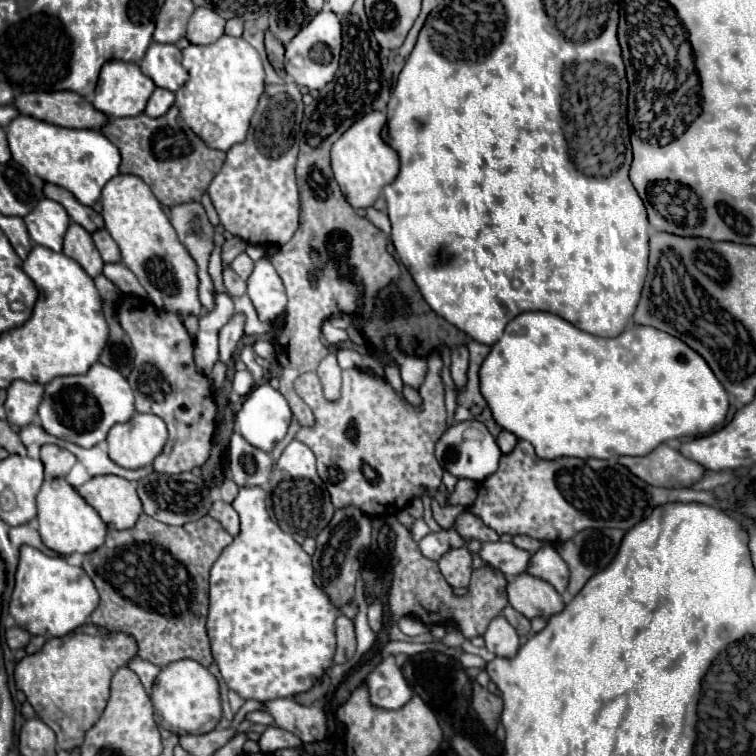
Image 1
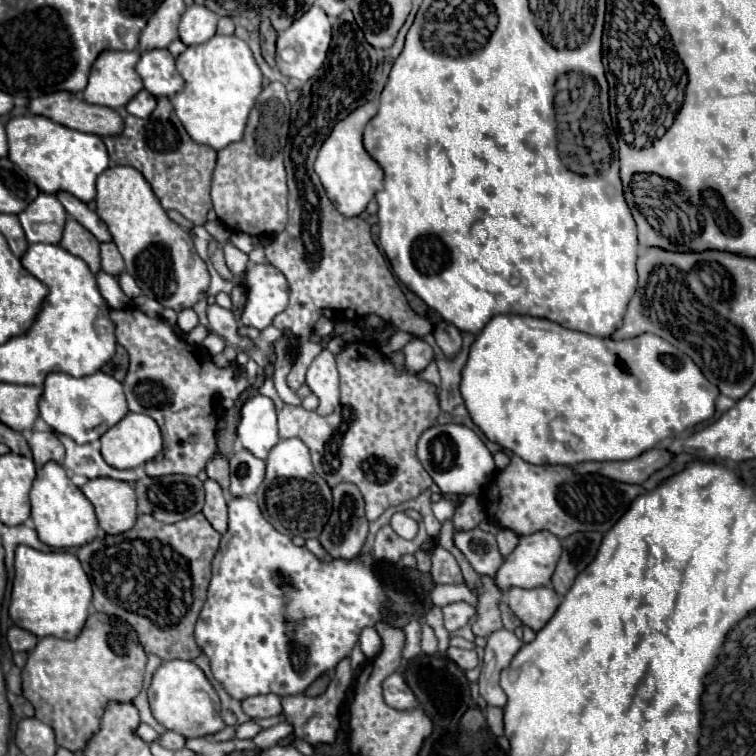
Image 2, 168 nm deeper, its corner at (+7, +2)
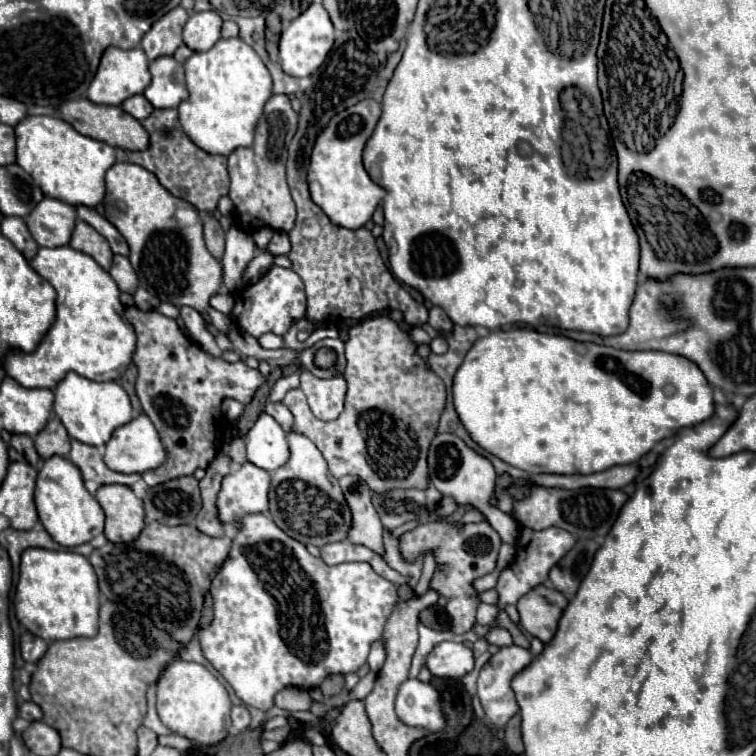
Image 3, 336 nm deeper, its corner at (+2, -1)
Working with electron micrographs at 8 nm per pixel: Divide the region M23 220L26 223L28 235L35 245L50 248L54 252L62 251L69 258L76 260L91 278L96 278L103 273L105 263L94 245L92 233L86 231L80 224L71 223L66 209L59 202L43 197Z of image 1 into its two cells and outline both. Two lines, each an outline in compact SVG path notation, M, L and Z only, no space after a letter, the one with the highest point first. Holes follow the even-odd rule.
M43 197L23 220L35 245L50 248L54 252L63 250L63 241L71 218L62 204Z
M70 223L63 241L62 253L76 260L91 278L103 273L105 263L94 245L92 233L80 224Z

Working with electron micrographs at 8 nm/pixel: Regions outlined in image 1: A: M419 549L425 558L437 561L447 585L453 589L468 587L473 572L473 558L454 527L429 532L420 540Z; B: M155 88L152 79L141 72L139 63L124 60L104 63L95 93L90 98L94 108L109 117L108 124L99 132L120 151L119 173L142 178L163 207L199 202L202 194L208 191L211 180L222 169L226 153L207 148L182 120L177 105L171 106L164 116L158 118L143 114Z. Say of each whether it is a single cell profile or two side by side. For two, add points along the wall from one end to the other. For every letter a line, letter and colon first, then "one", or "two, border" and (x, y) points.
A: two, border (463, 545), (448, 549), (439, 558), (439, 561)
B: two, border (142, 113), (139, 112), (136, 115), (122, 117), (109, 117)

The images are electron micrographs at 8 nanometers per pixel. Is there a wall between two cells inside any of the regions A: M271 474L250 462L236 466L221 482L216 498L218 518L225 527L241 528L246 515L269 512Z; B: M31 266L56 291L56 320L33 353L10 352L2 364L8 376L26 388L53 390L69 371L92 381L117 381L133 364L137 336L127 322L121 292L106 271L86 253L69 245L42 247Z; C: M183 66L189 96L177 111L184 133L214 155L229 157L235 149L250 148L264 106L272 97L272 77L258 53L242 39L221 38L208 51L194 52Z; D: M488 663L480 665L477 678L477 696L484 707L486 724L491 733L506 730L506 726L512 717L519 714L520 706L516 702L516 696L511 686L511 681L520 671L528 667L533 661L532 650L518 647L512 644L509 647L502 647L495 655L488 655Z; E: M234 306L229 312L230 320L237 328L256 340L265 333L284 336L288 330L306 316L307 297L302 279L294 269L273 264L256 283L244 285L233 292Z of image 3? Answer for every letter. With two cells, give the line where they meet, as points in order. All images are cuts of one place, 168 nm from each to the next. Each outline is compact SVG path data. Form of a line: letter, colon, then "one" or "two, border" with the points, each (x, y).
A: one
B: one
C: one
D: one
E: one

